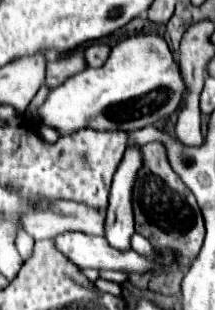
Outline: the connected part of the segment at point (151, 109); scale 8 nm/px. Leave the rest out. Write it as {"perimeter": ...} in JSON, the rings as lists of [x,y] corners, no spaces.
{"perimeter":[[[153,34],[131,36],[111,48],[101,68],[85,68],[51,90],[47,100],[37,106],[37,116],[45,126],[57,130],[59,136],[69,136],[83,128],[133,132],[173,114],[183,94],[185,84],[167,42]]]}

